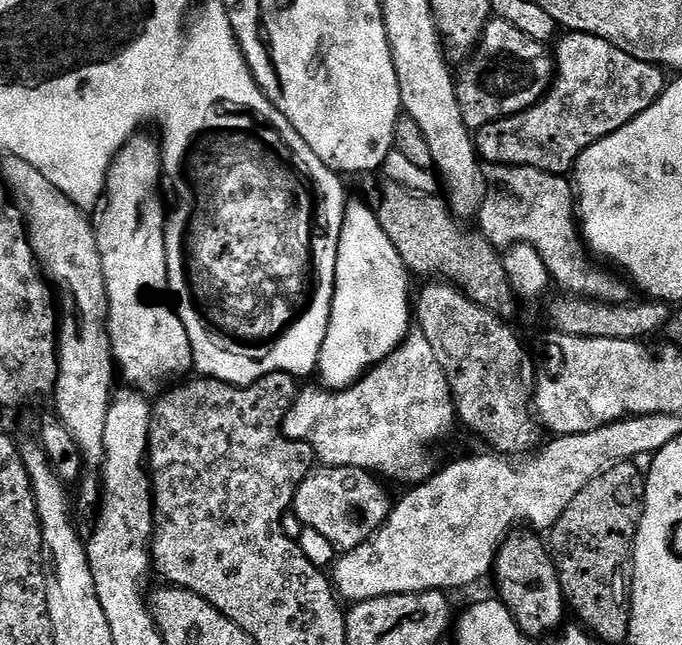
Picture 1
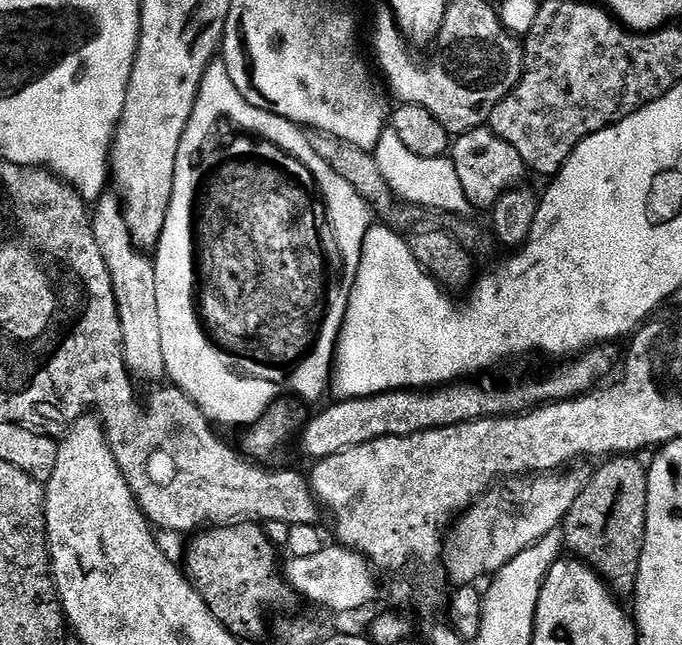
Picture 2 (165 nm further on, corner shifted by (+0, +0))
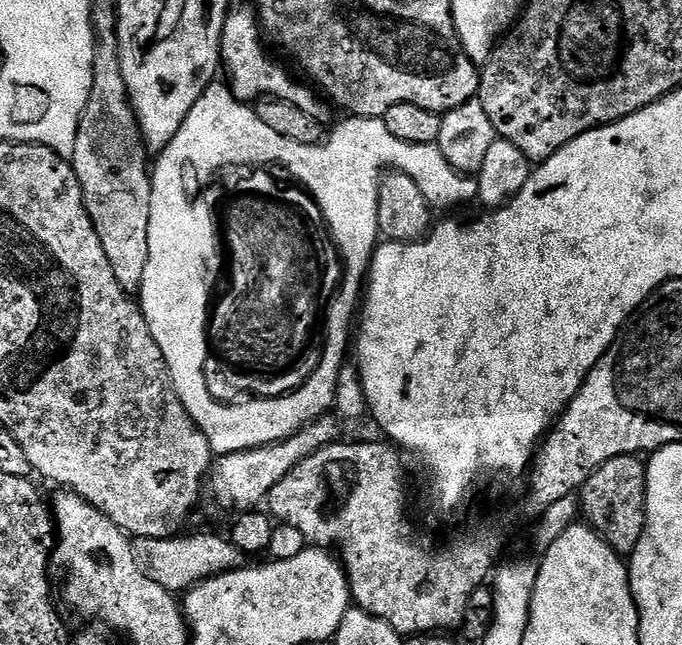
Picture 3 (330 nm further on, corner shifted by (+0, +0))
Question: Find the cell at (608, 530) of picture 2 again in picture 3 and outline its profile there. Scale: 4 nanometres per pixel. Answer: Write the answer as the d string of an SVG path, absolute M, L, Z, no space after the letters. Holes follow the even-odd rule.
M628 455L607 460L590 474L578 492L580 511L588 527L593 528L615 552L621 554L630 554L636 549L646 522L648 470L645 463L639 460L639 457Z

